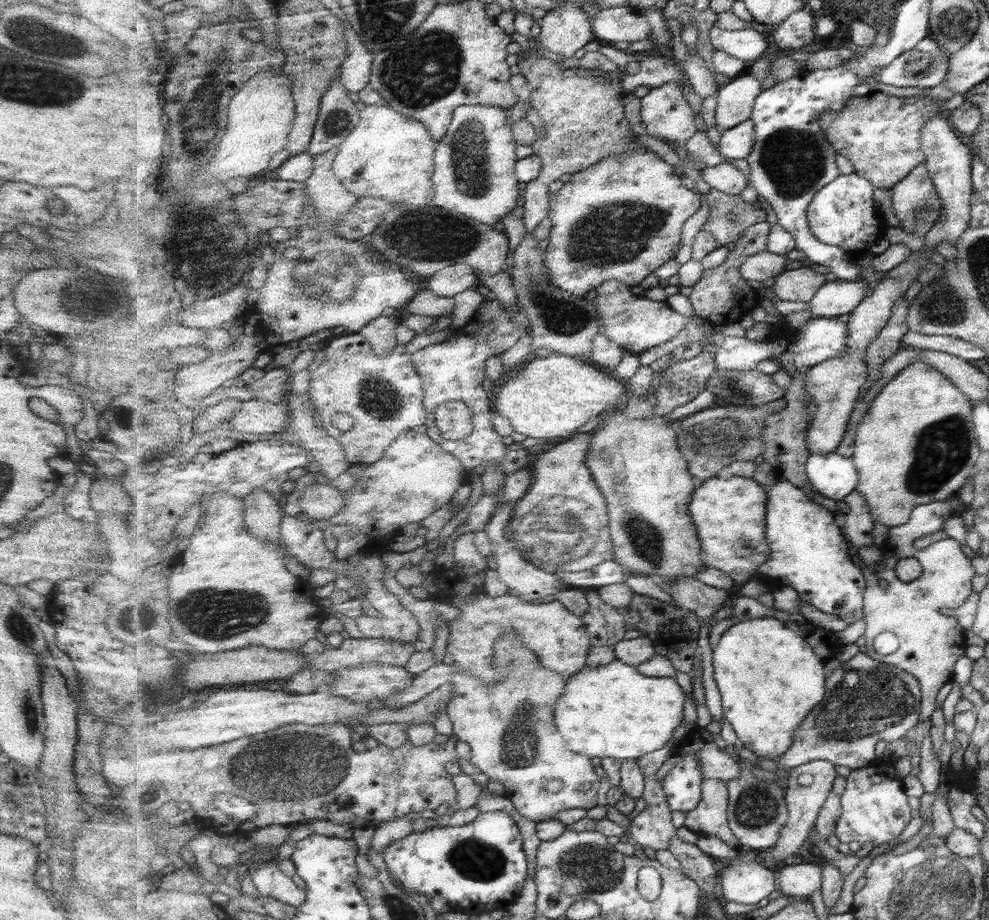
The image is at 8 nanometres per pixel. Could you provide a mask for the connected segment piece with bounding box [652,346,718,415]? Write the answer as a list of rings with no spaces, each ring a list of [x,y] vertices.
[[[707,346],[697,358],[671,363],[659,380],[659,386],[652,390],[655,393],[653,400],[656,405],[656,414],[669,414],[675,408],[695,400],[697,395],[706,389],[707,381],[718,371],[715,357],[715,349]]]

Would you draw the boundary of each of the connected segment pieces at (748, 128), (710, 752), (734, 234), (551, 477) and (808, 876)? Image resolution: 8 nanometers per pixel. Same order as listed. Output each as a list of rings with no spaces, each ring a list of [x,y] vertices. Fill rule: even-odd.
[[[753,119],[735,128],[725,129],[719,142],[720,151],[728,160],[747,159],[756,143],[756,126]]]
[[[715,743],[705,744],[699,751],[698,759],[705,779],[717,779],[729,784],[741,778],[741,764],[735,760],[734,754],[727,754]]]
[[[712,189],[703,196],[710,206],[710,218],[703,224],[703,232],[711,232],[721,246],[736,243],[751,226],[766,222],[767,212],[755,208],[740,195]]]
[[[595,433],[591,434],[575,434],[567,442],[553,444],[546,447],[539,455],[531,458],[531,467],[533,471],[533,482],[529,490],[516,500],[515,514],[517,516],[525,516],[529,514],[535,506],[539,506],[543,500],[549,500],[553,496],[579,496],[585,502],[605,502],[603,492],[599,490],[599,486],[593,480],[594,476],[591,474],[592,470],[588,467],[587,454],[590,451],[590,444],[595,437]]]
[[[799,863],[782,867],[779,871],[778,886],[788,898],[809,898],[823,886],[823,868],[811,863]]]

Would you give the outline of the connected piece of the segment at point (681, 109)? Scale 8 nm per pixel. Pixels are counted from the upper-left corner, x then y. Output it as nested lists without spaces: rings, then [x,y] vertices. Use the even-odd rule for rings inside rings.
[[[671,82],[663,86],[652,88],[640,99],[640,120],[646,128],[646,132],[651,136],[661,138],[661,140],[670,140],[677,142],[677,145],[684,147],[689,140],[699,132],[697,128],[697,118],[695,112],[689,104],[689,100],[683,94],[683,90],[679,84]]]

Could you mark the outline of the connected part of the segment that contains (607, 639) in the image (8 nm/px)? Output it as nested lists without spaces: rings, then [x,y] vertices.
[[[596,588],[587,589],[588,610],[582,616],[592,640],[588,668],[598,668],[617,661],[615,645],[623,641],[627,626],[639,625],[643,616],[628,607],[611,606]]]

